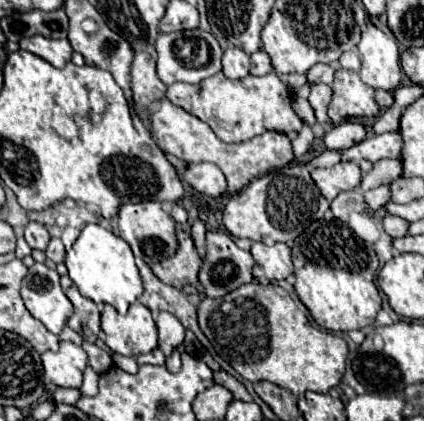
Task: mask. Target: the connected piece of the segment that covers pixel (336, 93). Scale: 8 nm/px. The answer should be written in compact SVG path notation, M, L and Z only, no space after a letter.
M339 68L333 82L333 100L329 104L329 118L333 124L345 118L375 118L381 108L373 98L373 88L361 82L357 70Z

